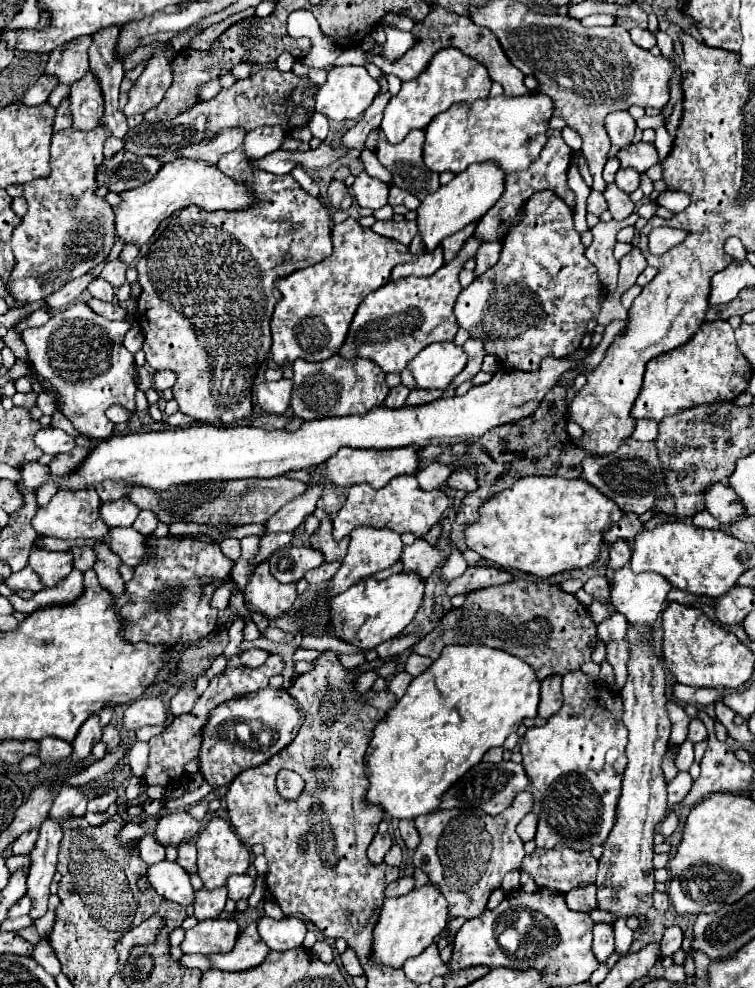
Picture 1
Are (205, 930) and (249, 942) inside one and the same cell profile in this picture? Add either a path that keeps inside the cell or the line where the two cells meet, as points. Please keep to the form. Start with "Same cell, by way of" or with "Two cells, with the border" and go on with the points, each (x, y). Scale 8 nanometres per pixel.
Two cells, with the border (209, 956), (215, 956), (219, 954), (232, 952), (232, 949), (235, 949), (237, 940), (239, 940), (239, 934), (241, 930)

